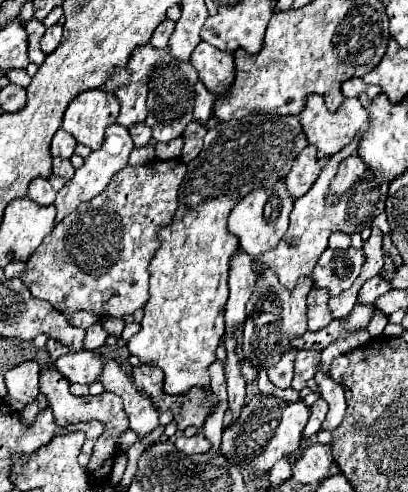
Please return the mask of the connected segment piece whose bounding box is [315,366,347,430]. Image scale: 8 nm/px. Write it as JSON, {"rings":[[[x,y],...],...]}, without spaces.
{"rings":[[[319,366],[317,374],[315,374],[315,380],[319,384],[319,392],[321,392],[321,398],[329,404],[329,412],[327,412],[327,418],[323,422],[323,430],[335,430],[341,420],[343,420],[343,414],[345,414],[345,396],[343,396],[343,386],[337,384],[329,374],[325,374]]]}

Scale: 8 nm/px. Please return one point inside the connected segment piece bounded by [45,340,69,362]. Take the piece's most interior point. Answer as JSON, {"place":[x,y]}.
{"place":[55,349]}

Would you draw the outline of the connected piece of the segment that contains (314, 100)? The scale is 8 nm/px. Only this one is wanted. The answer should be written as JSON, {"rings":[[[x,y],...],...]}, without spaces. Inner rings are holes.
{"rings":[[[311,94],[311,96],[307,96],[305,108],[299,114],[299,122],[303,126],[303,132],[305,132],[307,140],[317,146],[317,156],[319,158],[329,158],[335,152],[343,150],[357,134],[363,136],[363,130],[367,130],[367,112],[361,106],[359,98],[345,98],[337,112],[329,112],[323,98],[319,94]]]}

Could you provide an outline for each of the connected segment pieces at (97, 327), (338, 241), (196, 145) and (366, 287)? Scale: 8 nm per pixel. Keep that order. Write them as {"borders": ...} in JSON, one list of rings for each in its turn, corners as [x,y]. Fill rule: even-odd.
{"borders":[[[[97,322],[97,324],[93,324],[93,326],[87,328],[87,334],[85,334],[85,342],[83,344],[85,344],[87,350],[97,350],[97,348],[101,348],[105,344],[107,336],[109,334],[101,326],[101,322]]],[[[333,232],[329,236],[329,248],[341,248],[347,250],[351,246],[351,236],[347,236],[345,232]]],[[[191,122],[189,128],[183,132],[185,136],[185,146],[183,146],[183,154],[181,154],[181,160],[185,162],[191,162],[193,158],[199,156],[201,148],[203,148],[203,136],[205,136],[207,128],[201,126],[201,124],[195,124]]],[[[379,276],[367,280],[359,292],[359,302],[361,304],[373,304],[373,300],[379,296],[379,294],[385,294],[391,290],[391,284],[387,280],[379,280]]]]}

